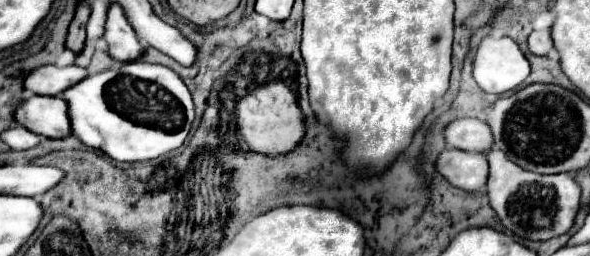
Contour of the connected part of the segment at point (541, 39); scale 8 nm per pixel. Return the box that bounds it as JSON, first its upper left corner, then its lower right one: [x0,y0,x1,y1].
[529,30,553,54]

